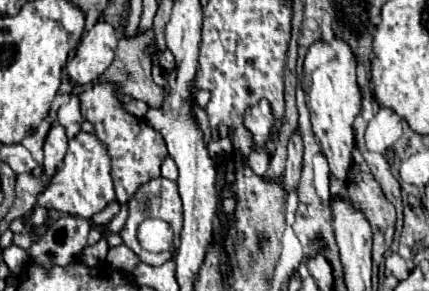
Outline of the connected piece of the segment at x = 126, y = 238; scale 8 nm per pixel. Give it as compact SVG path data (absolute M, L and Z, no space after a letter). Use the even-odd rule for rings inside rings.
M158 177L158 179L152 179L148 183L144 183L134 195L132 199L128 201L128 221L124 225L124 229L120 231L120 237L122 241L140 257L140 261L144 261L146 265L160 266L164 264L169 258L172 257L170 252L162 253L148 253L148 251L140 247L138 239L136 239L136 231L138 231L138 225L148 219L148 217L158 217L158 219L164 219L170 223L170 227L174 229L174 236L178 236L178 247L180 246L180 233L183 226L183 211L182 201L180 201L180 195L178 195L178 185L176 181L170 181L166 177Z

